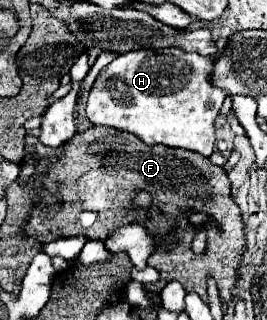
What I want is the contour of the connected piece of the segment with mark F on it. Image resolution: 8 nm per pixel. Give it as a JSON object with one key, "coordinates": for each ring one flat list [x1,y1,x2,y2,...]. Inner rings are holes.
{"coordinates":[[91,127,89,131,85,133,79,133,75,135,69,143,63,145,63,153,61,153,61,147,59,149,51,149,51,147,45,147,37,137,33,135,27,135,25,137,25,153,26,155,37,155,39,159,47,159,47,161,53,161,51,165,51,171,49,175,45,175,39,183,45,185,45,189,55,189,59,191,59,183,61,183,61,197,67,197,63,209,61,209,61,203,55,203,51,201,47,195,39,193,41,195,41,203,37,205,37,209,31,213,31,219,25,227,27,235,37,239,37,241,53,241,53,239,59,239,59,237,75,237,75,235,85,235,87,237,87,229,81,227,77,223,77,217,81,211,95,211,99,213,99,219,89,227,89,239,97,239,97,241,105,241,109,231,115,231,123,225,129,225,129,223,143,223,149,233,157,239,165,239,165,237,175,237,179,235,179,243,173,245,171,251,167,249,157,249,149,260,147,265,149,267,155,267,159,271,159,281,157,283,147,283,143,285,147,291,153,291,153,293,161,293,161,289,165,287,165,283,169,281,179,281,183,285,185,291,195,291,205,303,207,303,207,285,205,285,205,279,207,275,213,275,215,281,217,281,217,287,219,287,219,295,223,301,231,301,231,287,235,285,237,281,237,269,241,267,243,263,243,251,245,251,245,233,243,233,243,221,241,221,241,213,239,213,239,207,235,205,233,197,231,197,231,189,229,189,229,181,227,181,227,175,221,171,221,167,215,167,207,157,203,155,197,155,193,151,187,151,187,149,173,149,173,147,165,147,165,145,145,145,141,143,141,139,137,139,133,133,127,133,127,131,117,131,117,129,111,129,111,127],[139,191,147,191,151,195,151,207,143,213,143,219,147,221,139,221,139,209,133,209,133,197,139,193],[191,211,197,211,197,213,207,213,211,219,211,227,213,231,209,231,209,237,207,237,207,251,203,255,195,255,191,251,191,241,193,241,193,229,189,227,191,223,187,221,189,219,189,213]]}

